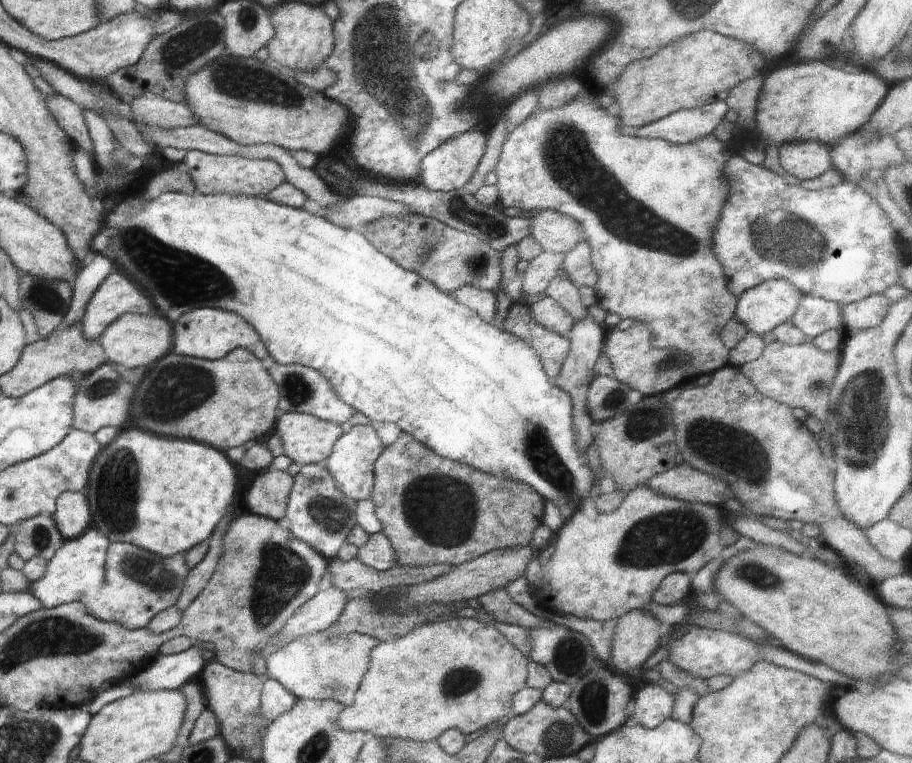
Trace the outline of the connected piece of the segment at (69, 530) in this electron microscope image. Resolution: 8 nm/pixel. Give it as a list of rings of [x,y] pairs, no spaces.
[[[64,491],[59,496],[54,515],[60,532],[68,537],[68,540],[75,539],[90,526],[92,518],[88,503],[82,492]]]

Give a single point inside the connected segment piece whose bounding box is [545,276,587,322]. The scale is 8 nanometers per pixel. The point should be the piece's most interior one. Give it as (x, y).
(562, 289)

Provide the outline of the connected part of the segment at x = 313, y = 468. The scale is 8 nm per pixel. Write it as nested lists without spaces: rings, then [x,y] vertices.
[[[324,463],[304,465],[293,479],[286,511],[290,530],[295,537],[306,541],[330,561],[336,558],[340,547],[357,525],[356,502],[341,491],[341,486],[332,478]]]

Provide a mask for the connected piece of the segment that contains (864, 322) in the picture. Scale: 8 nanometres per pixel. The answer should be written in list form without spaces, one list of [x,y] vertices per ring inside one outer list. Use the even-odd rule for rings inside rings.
[[[869,294],[860,300],[841,306],[842,322],[846,335],[876,326],[886,316],[892,304],[883,294]]]

